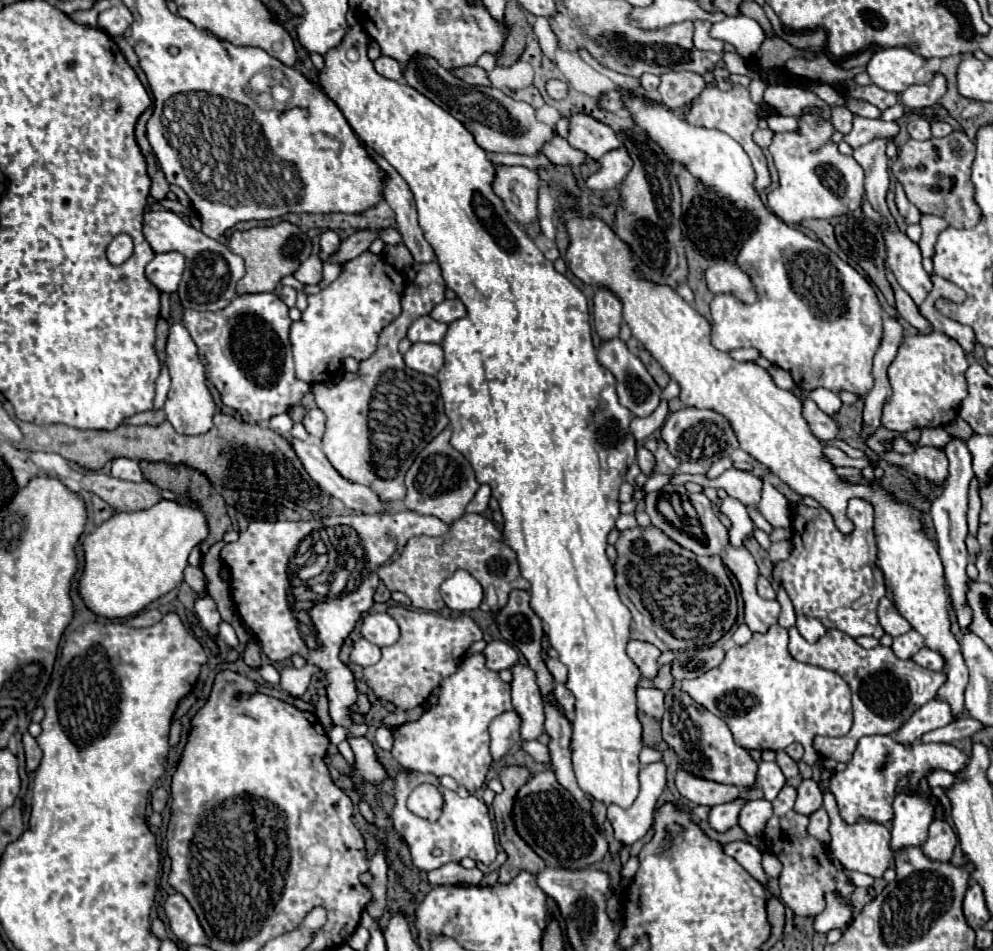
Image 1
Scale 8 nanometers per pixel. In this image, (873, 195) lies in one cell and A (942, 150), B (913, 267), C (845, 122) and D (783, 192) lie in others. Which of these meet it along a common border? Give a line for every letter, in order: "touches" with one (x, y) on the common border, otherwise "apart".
A: touches (889, 170)
B: touches (881, 214)
C: apart
D: touches (860, 170)

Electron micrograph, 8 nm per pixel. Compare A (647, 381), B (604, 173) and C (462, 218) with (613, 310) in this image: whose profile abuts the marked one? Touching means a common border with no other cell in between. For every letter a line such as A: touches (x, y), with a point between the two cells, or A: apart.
A: touches (610, 339)
B: apart
C: touches (591, 319)

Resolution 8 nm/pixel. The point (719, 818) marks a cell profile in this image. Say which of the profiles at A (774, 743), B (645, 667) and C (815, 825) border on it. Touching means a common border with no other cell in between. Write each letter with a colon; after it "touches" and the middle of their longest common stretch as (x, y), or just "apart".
A: apart
B: apart
C: apart

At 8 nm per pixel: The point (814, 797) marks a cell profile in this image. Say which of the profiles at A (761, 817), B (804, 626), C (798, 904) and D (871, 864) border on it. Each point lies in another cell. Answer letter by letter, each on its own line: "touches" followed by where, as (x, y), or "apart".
A: apart
B: apart
C: touches (794, 809)
D: touches (822, 797)

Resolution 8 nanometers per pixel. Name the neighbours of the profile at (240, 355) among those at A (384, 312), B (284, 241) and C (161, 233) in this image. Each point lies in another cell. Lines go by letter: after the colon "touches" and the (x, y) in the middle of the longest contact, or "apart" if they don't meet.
A: touches (292, 357)
B: touches (255, 293)
C: touches (209, 310)

